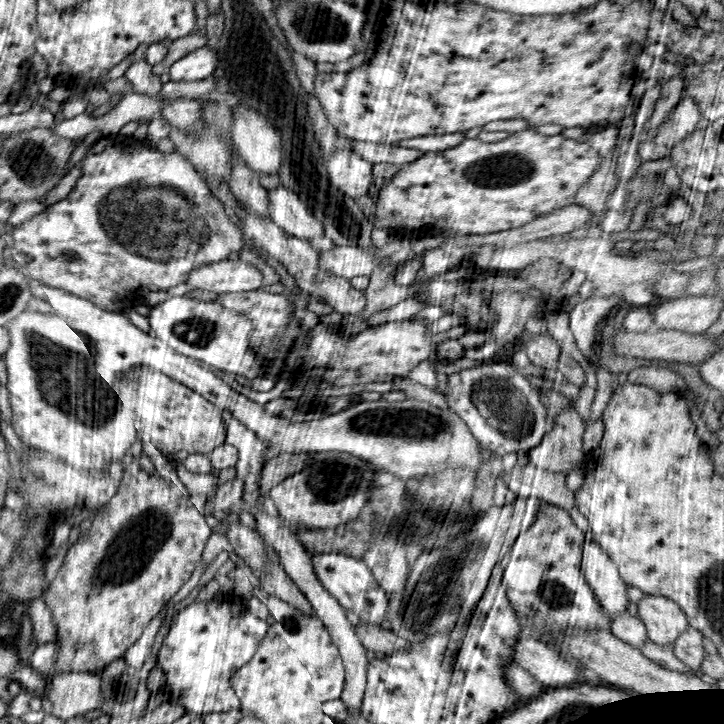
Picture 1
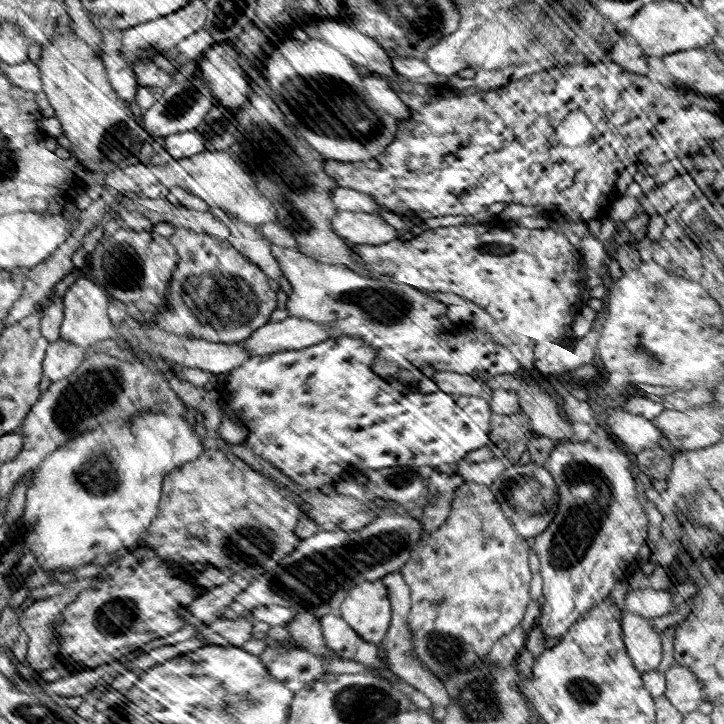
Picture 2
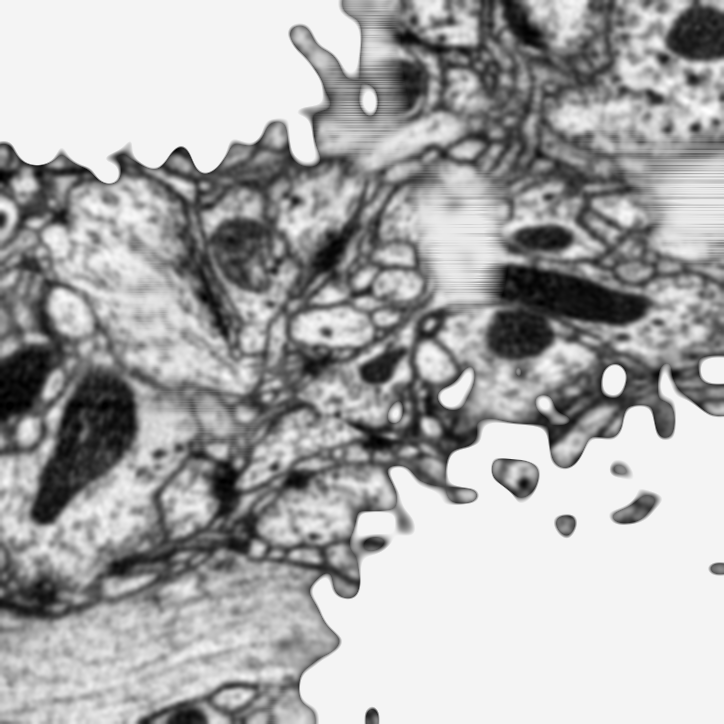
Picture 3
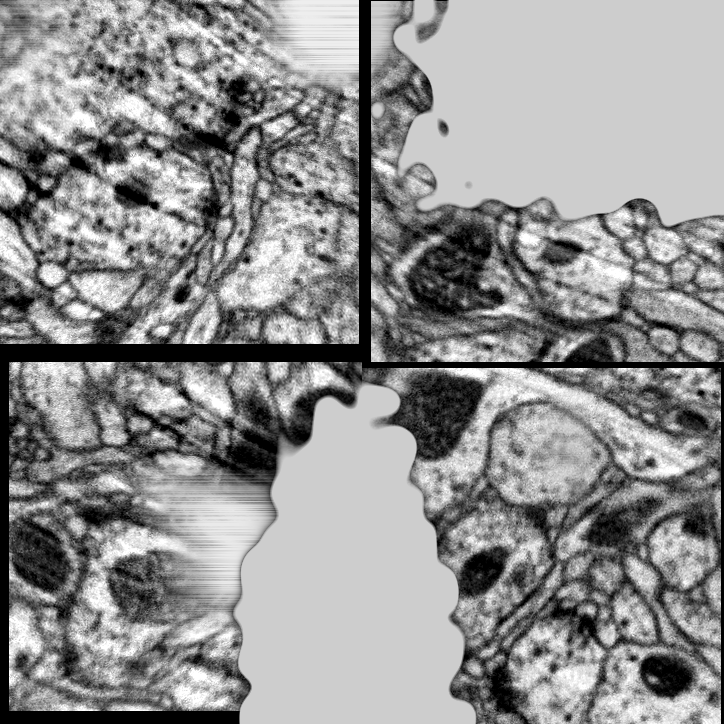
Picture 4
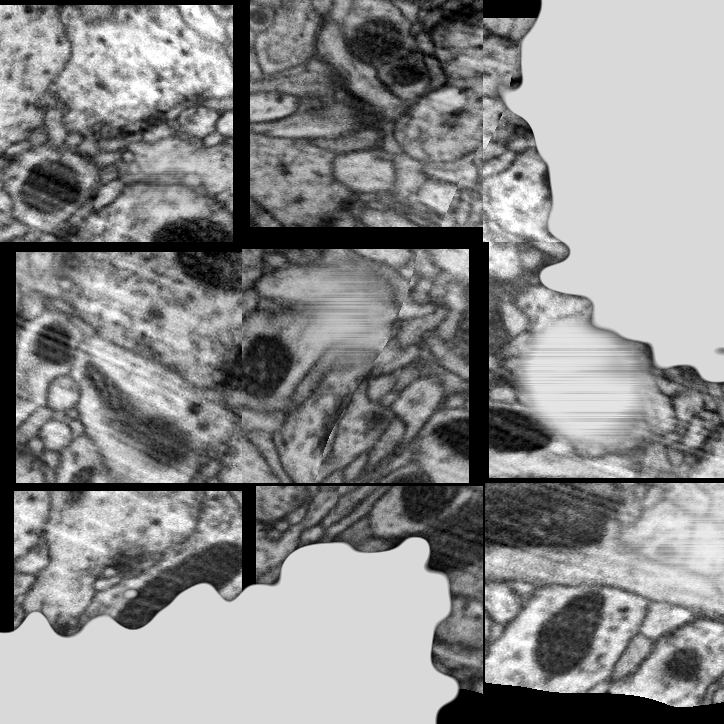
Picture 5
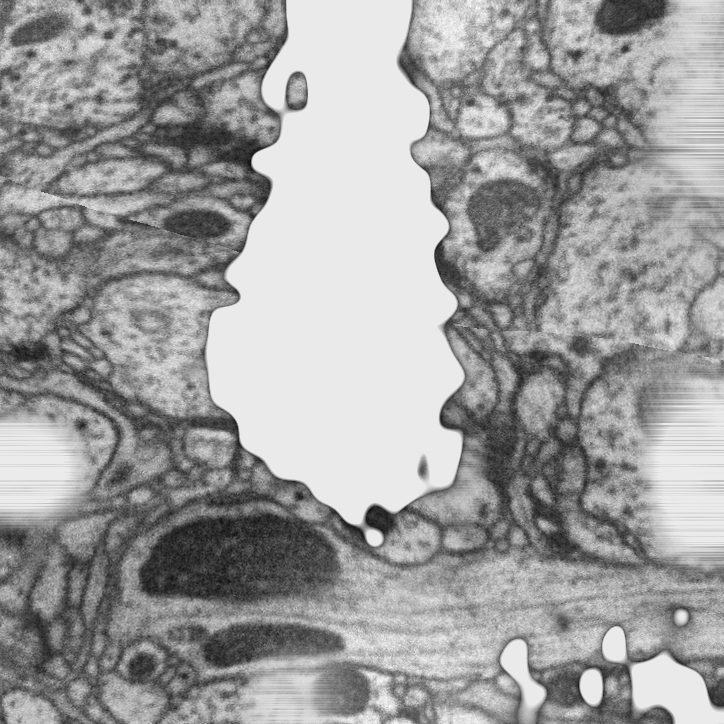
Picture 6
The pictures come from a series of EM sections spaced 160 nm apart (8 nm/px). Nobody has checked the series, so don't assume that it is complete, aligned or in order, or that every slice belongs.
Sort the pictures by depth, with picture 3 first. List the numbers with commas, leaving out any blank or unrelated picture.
3, 6, 5, 1, 4, 2

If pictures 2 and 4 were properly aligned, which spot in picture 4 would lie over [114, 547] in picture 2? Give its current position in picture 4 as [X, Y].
[461, 505]

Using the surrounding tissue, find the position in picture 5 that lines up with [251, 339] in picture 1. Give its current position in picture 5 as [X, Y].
[315, 373]

